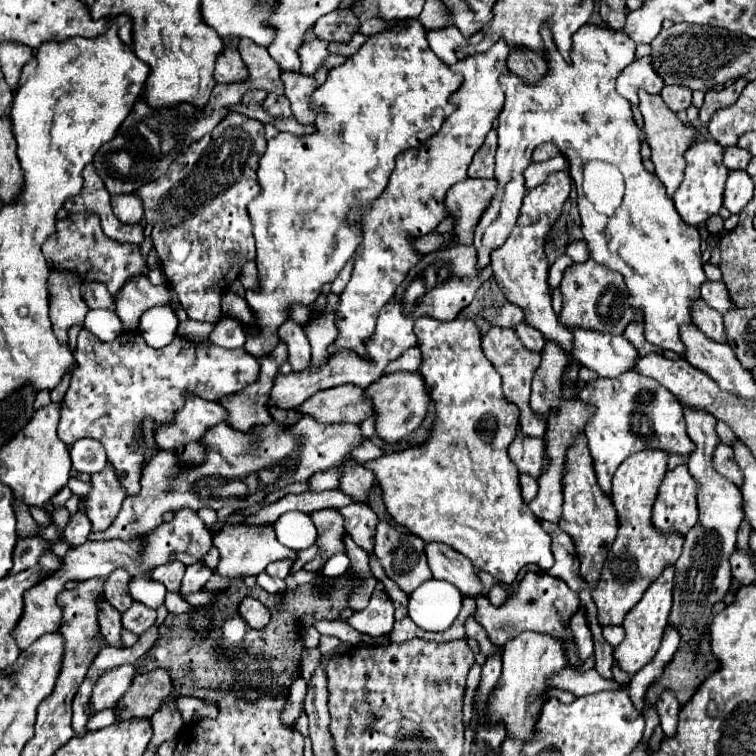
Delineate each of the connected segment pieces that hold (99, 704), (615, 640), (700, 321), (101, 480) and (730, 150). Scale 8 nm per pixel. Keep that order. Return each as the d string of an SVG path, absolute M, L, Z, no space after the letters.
M120 665L118 669L114 669L114 673L106 673L106 677L102 677L102 681L98 681L98 685L94 687L94 709L102 711L114 707L120 697L130 689L134 677L134 665Z
M618 625L618 627L604 627L604 639L606 639L612 647L620 645L622 639L624 639L624 627L622 627L622 625Z
M700 299L700 303L694 307L694 325L710 339L718 341L718 343L728 343L726 331L724 331L724 321L722 315L710 307L706 307L706 303Z
M108 463L102 471L92 475L92 491L86 495L86 505L90 505L88 519L92 521L94 531L104 531L112 525L114 517L120 513L120 505L126 499L126 489Z
M738 145L732 147L724 147L724 165L732 171L732 169L746 169L748 161L750 161L750 153L746 149L740 149Z

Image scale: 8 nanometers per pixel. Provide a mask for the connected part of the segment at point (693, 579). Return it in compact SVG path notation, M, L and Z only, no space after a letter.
M686 407L684 409L686 429L690 439L696 443L696 449L690 457L688 469L698 479L698 509L700 519L698 523L686 533L684 551L676 561L676 575L674 575L674 605L670 611L670 623L682 629L682 641L696 641L702 633L708 631L712 621L712 607L714 603L722 601L732 585L732 569L730 569L730 555L736 549L736 531L742 523L742 493L740 489L722 479L714 473L710 463L714 447L720 443L720 437L714 429L716 419L702 409Z

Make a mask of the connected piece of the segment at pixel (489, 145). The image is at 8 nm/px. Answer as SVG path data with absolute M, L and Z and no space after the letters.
M490 129L486 135L484 145L476 151L470 167L468 167L468 177L484 177L492 179L494 177L494 157L498 149L498 135L496 129Z

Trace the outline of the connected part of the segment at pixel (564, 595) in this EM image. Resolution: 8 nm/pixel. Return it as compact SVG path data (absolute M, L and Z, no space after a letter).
M528 571L526 577L520 583L520 589L514 599L510 599L502 607L492 607L490 601L484 595L476 597L476 621L488 631L488 637L494 645L504 645L510 637L516 637L518 633L526 629L544 631L544 633L558 633L558 637L566 637L566 655L570 667L574 667L574 641L572 635L564 631L564 623L572 617L574 611L580 607L580 599L576 591L572 591L562 579L552 577L550 573L540 571Z

